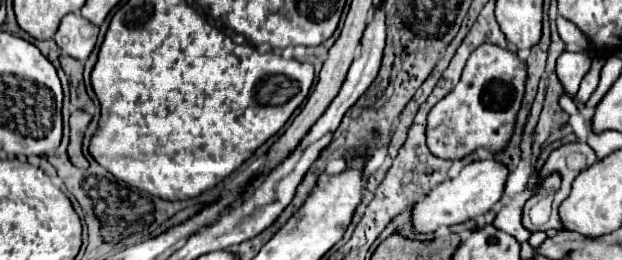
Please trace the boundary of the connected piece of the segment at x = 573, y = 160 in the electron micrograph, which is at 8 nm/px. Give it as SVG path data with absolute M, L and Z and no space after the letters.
M569 142L569 144L563 144L559 148L555 148L541 174L549 174L553 170L559 170L561 172L561 188L557 192L557 198L567 198L569 196L569 190L571 190L571 182L575 180L575 176L583 170L583 168L589 168L597 162L597 154L595 150L585 144L585 142Z

